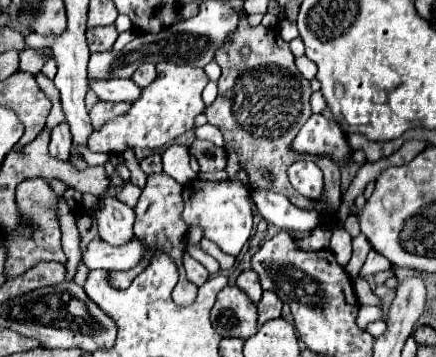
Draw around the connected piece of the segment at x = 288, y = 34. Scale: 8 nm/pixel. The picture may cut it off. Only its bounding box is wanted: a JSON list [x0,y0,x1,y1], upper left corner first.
[278,19,300,42]

